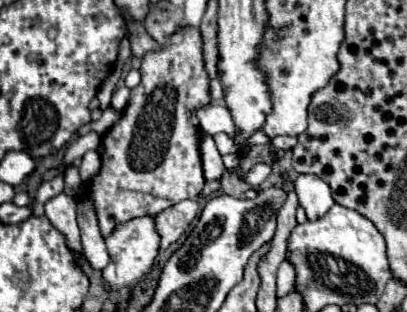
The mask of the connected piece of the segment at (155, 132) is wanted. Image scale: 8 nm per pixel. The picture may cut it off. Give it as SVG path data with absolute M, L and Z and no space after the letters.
M185 26L179 30L181 42L169 42L167 46L147 52L141 58L141 84L131 90L131 100L107 134L101 136L101 168L89 180L87 196L93 202L101 236L107 238L119 224L125 224L139 216L157 216L161 210L189 198L197 200L205 186L201 164L201 128L197 110L211 104L209 74L203 60L203 38L199 28Z

